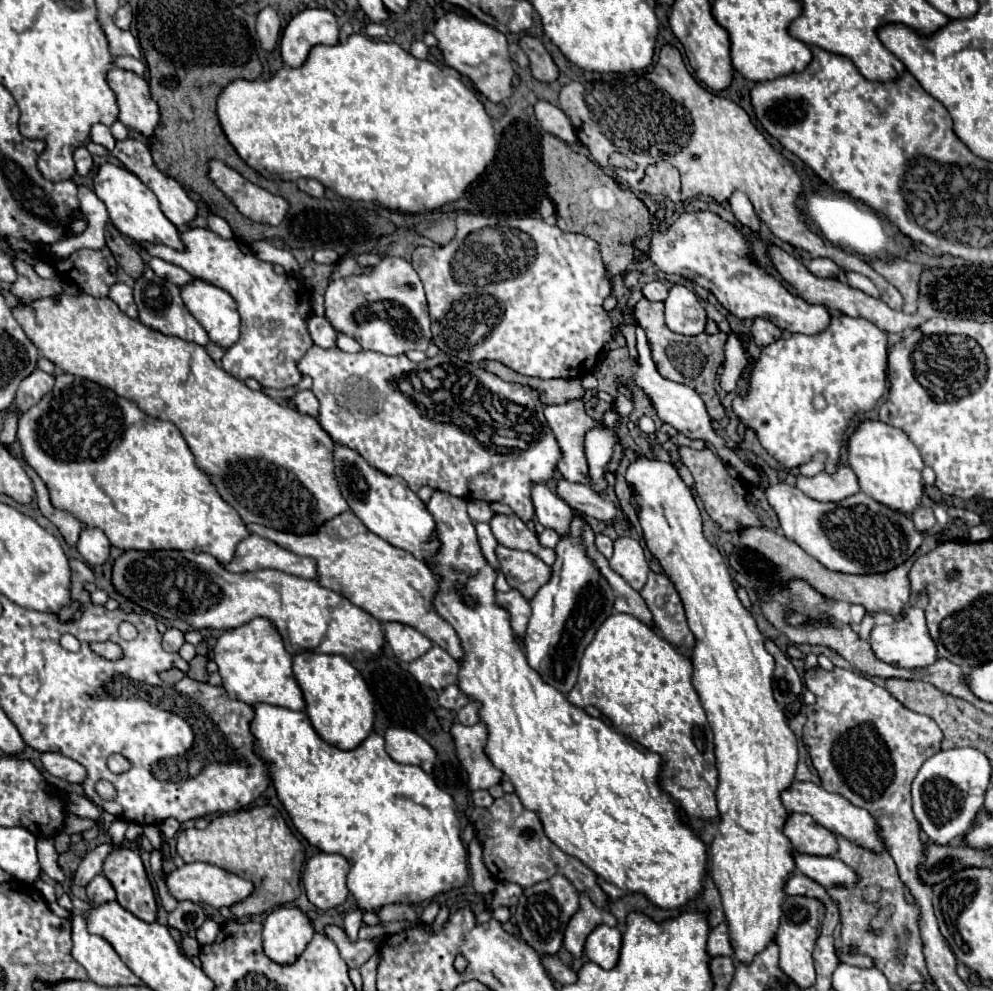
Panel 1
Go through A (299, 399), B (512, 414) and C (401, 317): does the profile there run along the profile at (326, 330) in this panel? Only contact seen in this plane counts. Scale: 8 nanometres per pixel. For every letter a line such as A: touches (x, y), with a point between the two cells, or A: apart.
A: apart
B: touches (324, 348)
C: touches (329, 323)

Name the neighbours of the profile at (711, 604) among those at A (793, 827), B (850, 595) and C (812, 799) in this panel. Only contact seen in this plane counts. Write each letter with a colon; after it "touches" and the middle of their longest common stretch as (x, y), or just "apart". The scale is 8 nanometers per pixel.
A: touches (786, 835)
B: touches (728, 565)
C: touches (781, 798)

